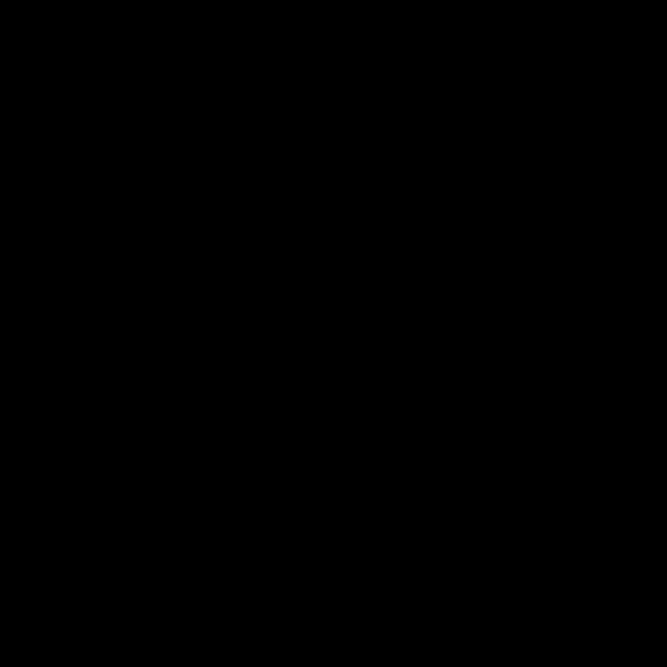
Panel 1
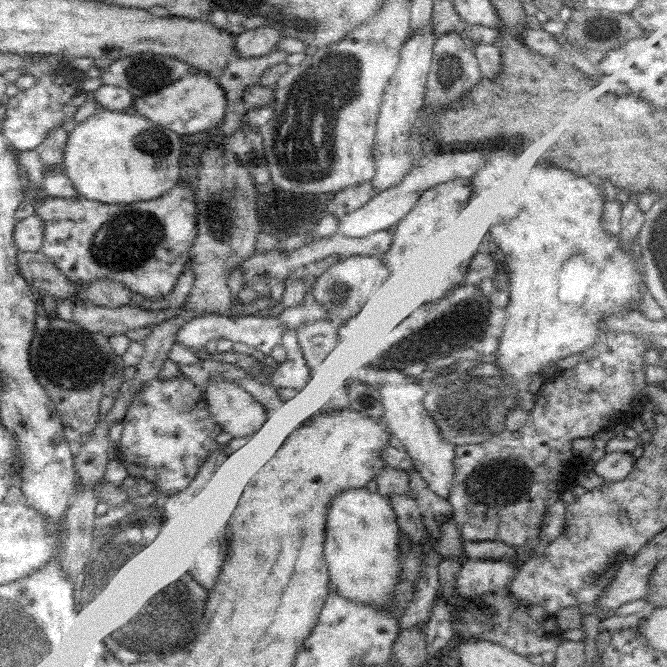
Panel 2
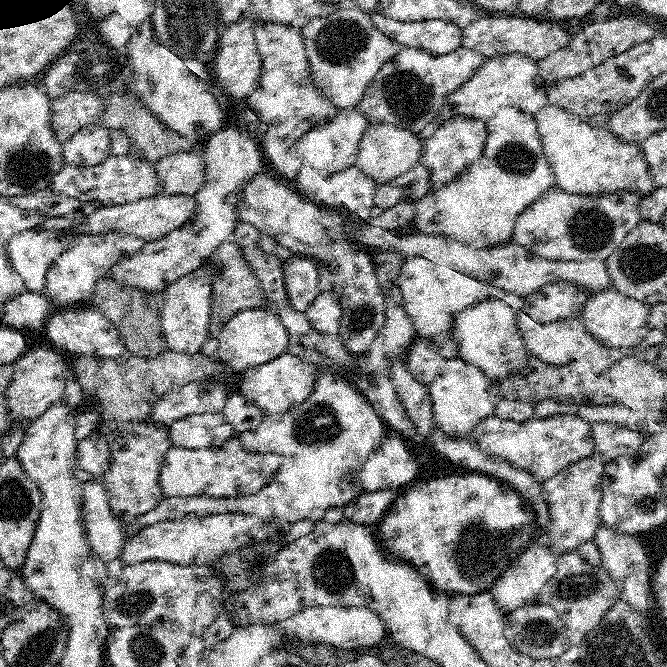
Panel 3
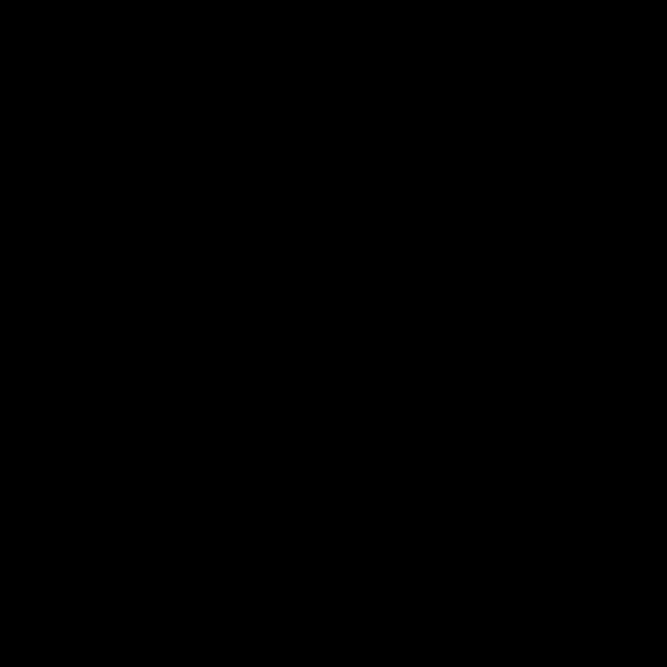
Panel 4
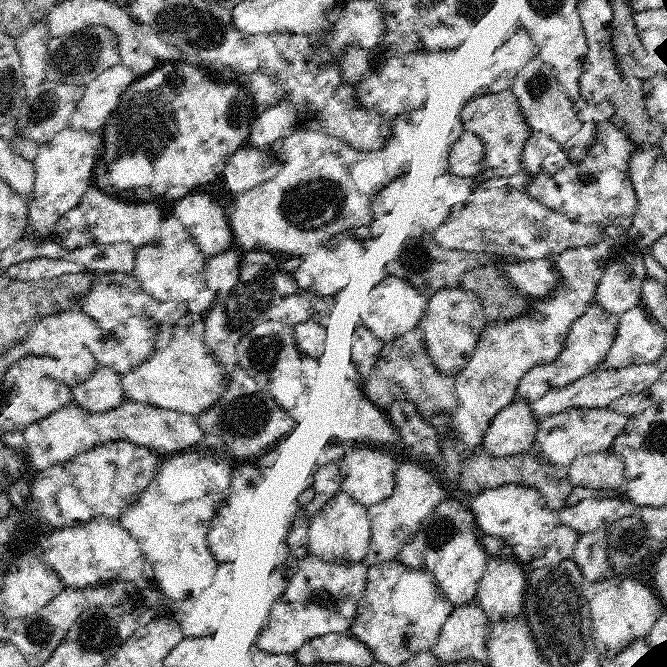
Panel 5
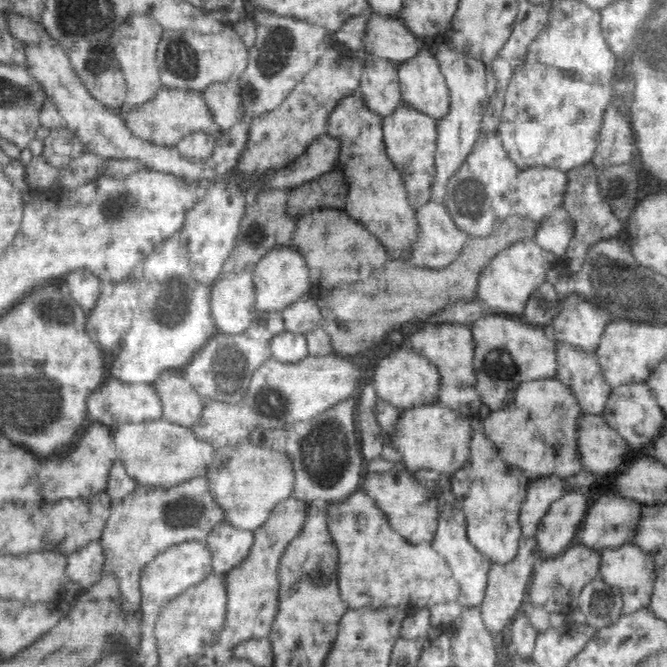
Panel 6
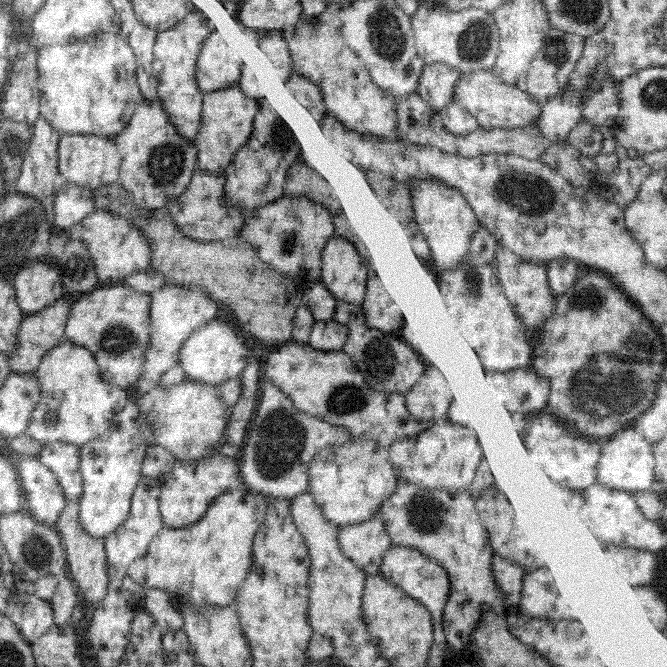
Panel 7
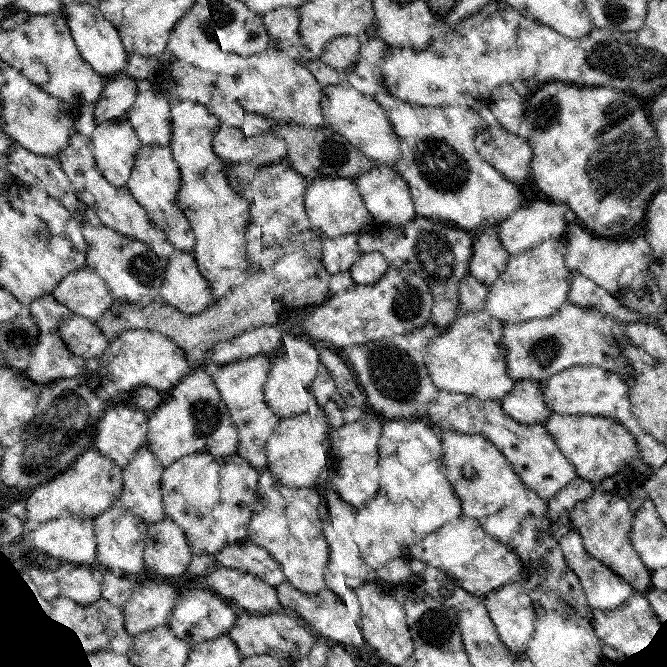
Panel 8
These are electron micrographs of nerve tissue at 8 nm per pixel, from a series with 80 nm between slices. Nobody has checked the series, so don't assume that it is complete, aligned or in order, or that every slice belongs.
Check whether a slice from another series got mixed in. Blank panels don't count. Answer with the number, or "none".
2

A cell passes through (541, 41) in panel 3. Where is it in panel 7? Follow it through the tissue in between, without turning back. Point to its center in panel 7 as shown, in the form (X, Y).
(88, 560)

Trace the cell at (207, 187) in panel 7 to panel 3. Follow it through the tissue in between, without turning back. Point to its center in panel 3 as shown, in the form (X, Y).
(183, 174)

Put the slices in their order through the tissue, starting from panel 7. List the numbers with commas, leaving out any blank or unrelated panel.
7, 6, 8, 5, 3

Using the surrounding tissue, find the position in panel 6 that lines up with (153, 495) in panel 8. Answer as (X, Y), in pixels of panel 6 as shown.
(588, 397)

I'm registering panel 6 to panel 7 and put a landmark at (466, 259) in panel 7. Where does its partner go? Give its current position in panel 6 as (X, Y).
(180, 279)

